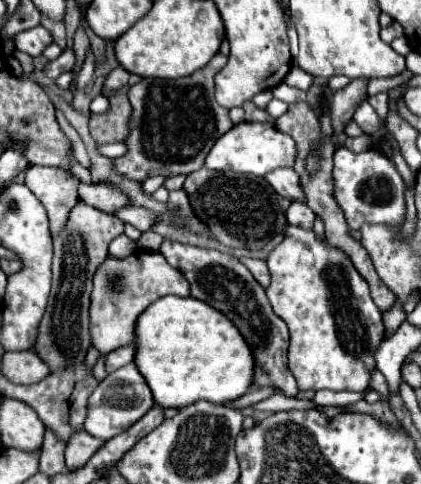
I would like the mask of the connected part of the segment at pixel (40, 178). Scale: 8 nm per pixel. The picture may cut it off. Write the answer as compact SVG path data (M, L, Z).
M31 166L27 170L25 184L45 206L47 216L49 216L49 232L53 238L63 230L65 220L69 220L69 210L73 210L73 204L77 202L77 182L79 178L71 176L67 170L53 170L47 166Z

